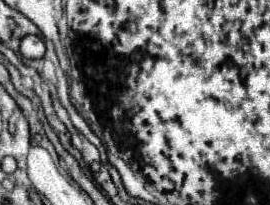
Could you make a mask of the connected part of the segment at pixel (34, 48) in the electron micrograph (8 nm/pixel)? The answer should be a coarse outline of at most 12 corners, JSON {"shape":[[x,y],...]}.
{"shape":[[40,36],[24,38],[20,54],[24,58],[42,58],[46,48]]}

